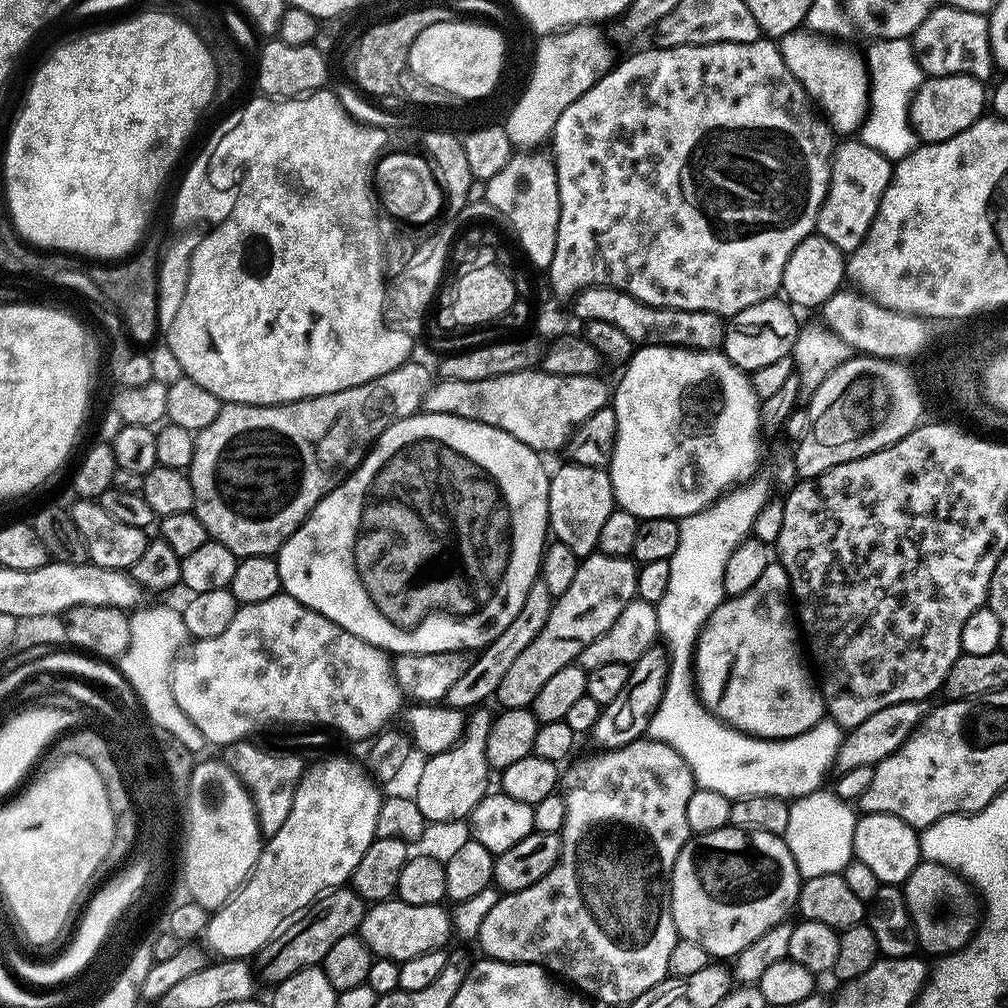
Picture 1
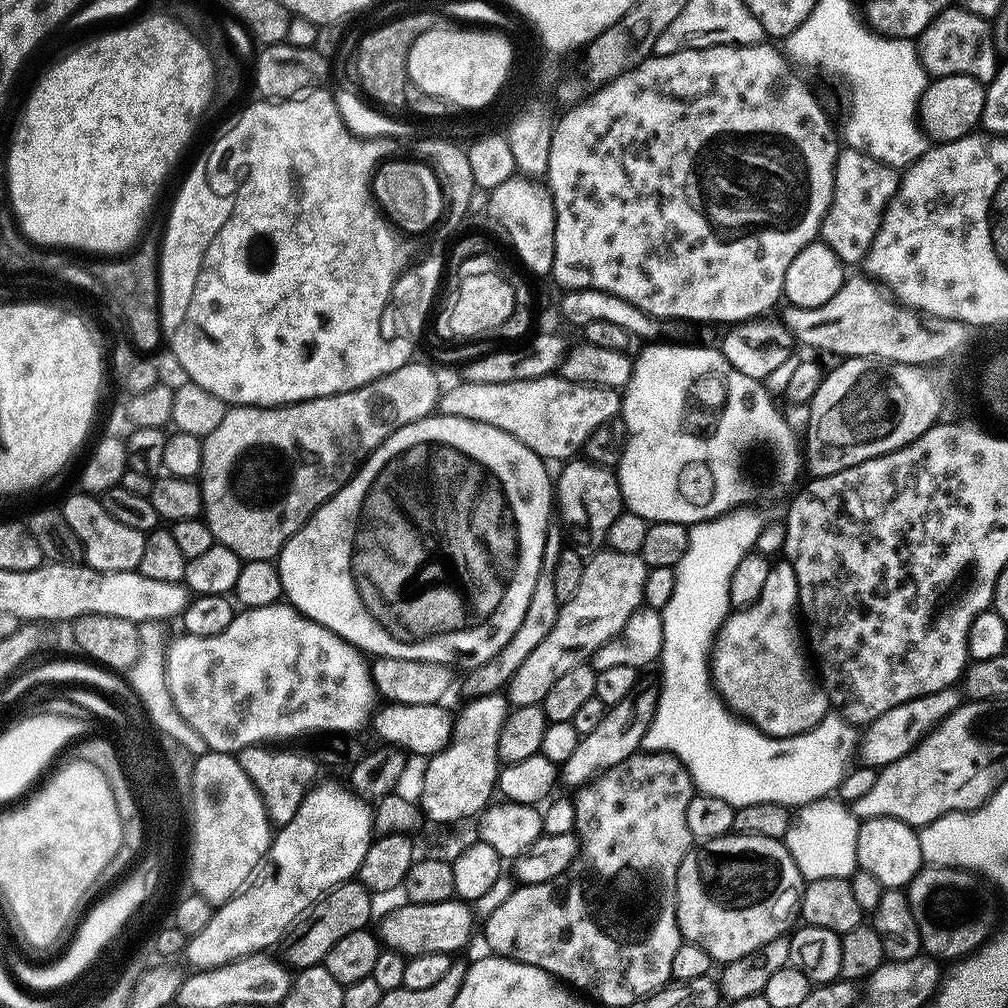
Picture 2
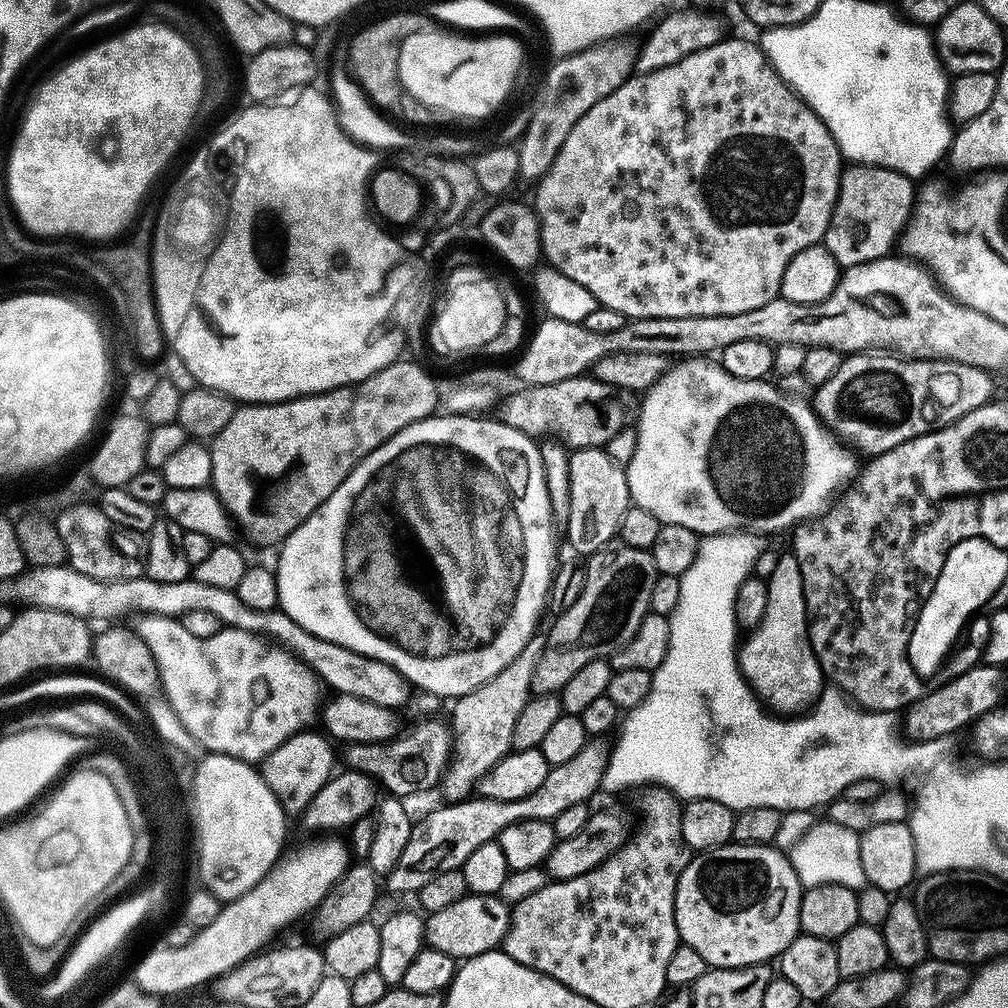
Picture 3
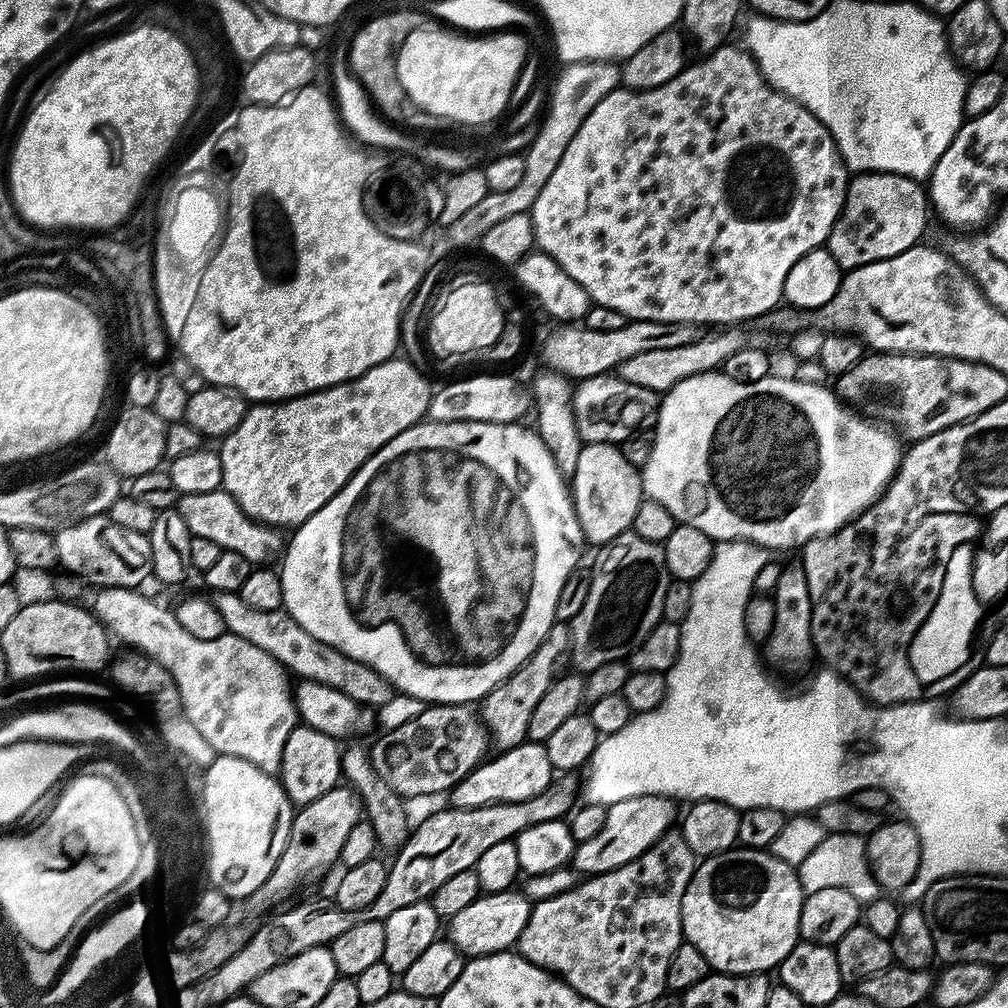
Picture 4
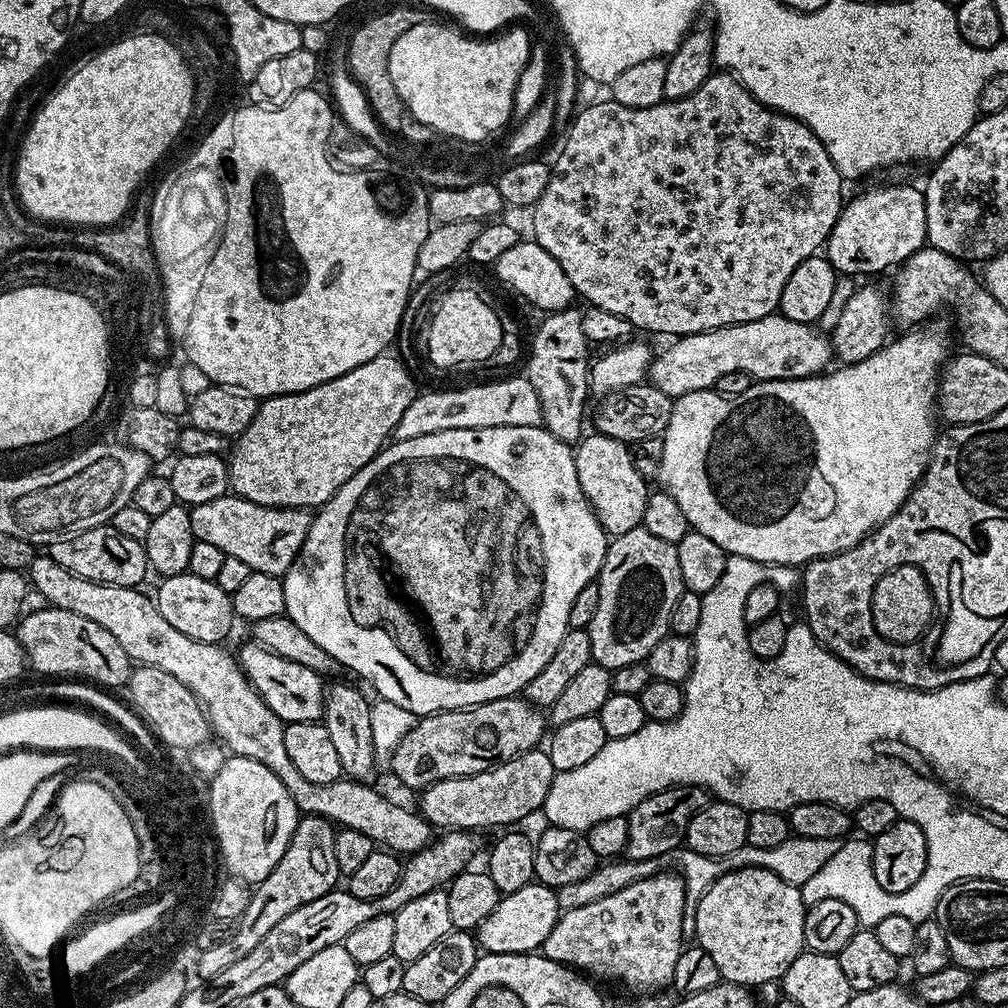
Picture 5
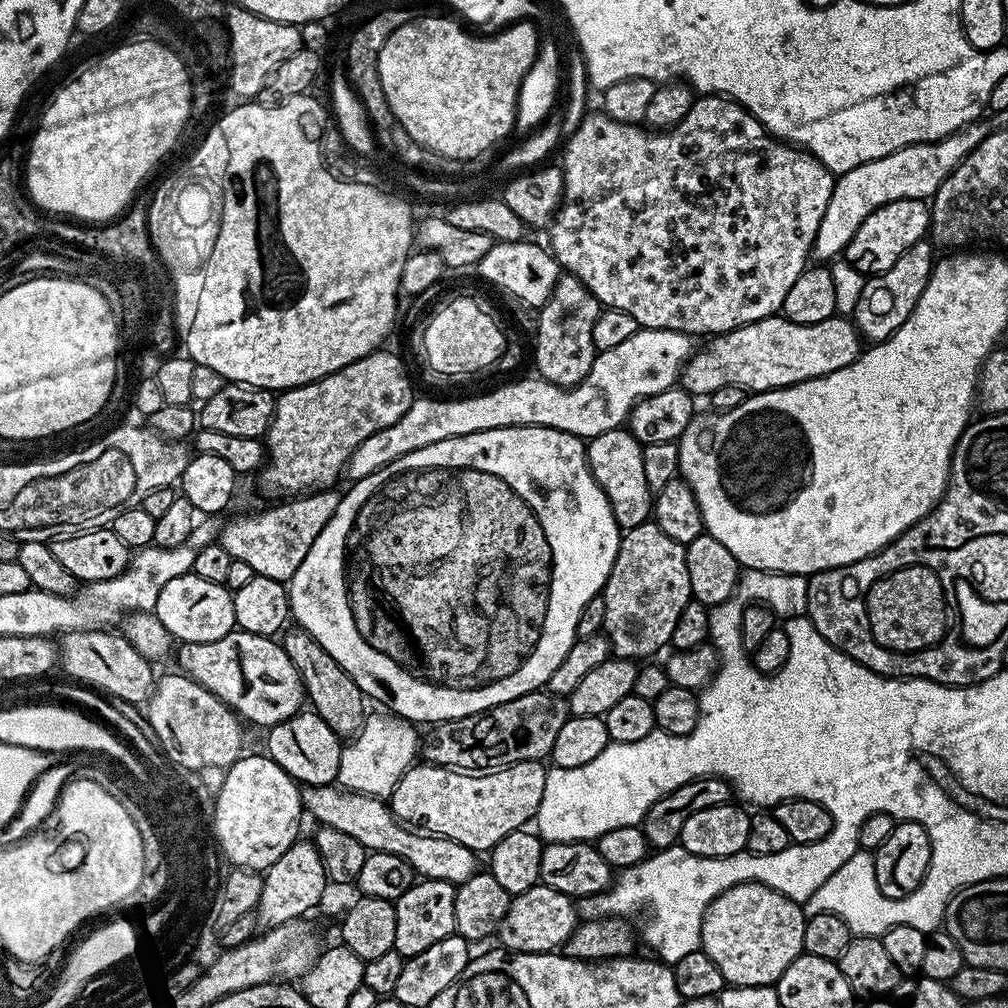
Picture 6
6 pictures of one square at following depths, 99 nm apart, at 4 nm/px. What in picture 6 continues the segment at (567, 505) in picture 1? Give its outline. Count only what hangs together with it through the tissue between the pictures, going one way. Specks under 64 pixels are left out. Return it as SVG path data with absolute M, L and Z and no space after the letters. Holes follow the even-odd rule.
M624 426L614 430L606 430L606 434L598 434L587 441L586 444L590 470L594 474L598 486L602 486L602 490L610 502L610 510L614 514L616 525L622 530L633 528L639 524L649 523L650 517L654 512L654 493L650 490L650 486L646 486L646 473L644 467L642 467L643 449L644 445L639 444L633 438L632 433Z

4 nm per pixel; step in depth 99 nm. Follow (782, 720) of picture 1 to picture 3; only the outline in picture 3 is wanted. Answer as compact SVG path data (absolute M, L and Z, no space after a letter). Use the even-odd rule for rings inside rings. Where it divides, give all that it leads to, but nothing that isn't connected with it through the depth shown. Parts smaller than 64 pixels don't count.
M791 554L781 555L774 574L767 577L767 582L766 612L756 628L745 635L748 637L745 640L743 637L738 648L740 673L747 680L749 688L773 713L800 714L811 709L820 699L826 677L808 641L808 611L798 558Z

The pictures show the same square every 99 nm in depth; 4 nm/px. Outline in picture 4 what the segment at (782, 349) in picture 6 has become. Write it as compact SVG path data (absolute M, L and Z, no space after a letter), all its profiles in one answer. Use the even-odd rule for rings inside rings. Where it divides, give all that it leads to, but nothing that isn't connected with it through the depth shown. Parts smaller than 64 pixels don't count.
M716 330L713 336L701 335L690 346L677 346L670 350L650 350L634 358L626 358L618 369L619 379L631 384L633 389L645 388L657 394L670 391L678 382L690 378L699 372L715 372L738 350L746 346L746 340L740 330Z

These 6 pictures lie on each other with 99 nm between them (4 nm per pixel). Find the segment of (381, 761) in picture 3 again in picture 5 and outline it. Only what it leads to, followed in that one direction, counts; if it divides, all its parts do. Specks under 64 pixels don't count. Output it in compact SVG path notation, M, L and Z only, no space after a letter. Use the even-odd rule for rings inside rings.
M519 695L507 696L506 698L498 698L497 700L486 702L485 704L475 704L472 708L455 708L449 712L432 712L428 716L419 717L415 726L410 730L410 734L406 734L406 738L402 738L402 740L398 742L398 746L395 748L395 750L392 751L392 755L390 757L390 763L392 763L392 772L397 776L398 779L401 780L402 783L405 784L406 787L416 788L415 790L426 789L434 782L445 780L446 778L473 776L479 772L485 772L486 770L490 770L496 764L504 764L516 756L521 756L524 752L533 751L533 749L539 745L536 743L538 743L540 739L540 743L545 739L546 728L544 732L544 720L546 724L545 713L541 711L541 709L537 708L535 704L528 703L527 700L521 698Z

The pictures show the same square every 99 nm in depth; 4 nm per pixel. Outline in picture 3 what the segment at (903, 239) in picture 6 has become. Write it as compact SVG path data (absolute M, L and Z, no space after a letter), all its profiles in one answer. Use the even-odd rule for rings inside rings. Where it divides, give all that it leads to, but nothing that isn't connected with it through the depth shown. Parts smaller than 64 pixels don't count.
M849 163L840 173L840 189L836 195L836 205L828 229L824 232L823 247L827 248L841 269L853 268L871 260L880 260L893 249L898 233L903 229L904 221L911 213L913 199L913 181L902 173L894 171L893 168L880 168L876 164Z

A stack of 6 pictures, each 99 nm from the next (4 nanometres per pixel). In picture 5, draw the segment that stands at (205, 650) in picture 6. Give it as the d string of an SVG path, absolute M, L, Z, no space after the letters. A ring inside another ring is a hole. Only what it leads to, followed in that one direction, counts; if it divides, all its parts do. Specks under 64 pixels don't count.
M253 640L246 642L236 657L245 676L270 710L287 724L321 721L324 714L326 684L320 673L296 662L290 662L289 659L281 658Z

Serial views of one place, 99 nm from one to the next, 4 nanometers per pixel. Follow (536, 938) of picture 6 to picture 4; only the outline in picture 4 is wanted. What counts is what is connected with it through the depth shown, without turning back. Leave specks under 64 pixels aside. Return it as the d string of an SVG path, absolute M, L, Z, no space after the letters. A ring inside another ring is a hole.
M523 891L489 892L480 895L470 906L447 921L446 936L465 957L493 956L495 952L507 952L519 941L526 930L526 922L532 913L533 901Z

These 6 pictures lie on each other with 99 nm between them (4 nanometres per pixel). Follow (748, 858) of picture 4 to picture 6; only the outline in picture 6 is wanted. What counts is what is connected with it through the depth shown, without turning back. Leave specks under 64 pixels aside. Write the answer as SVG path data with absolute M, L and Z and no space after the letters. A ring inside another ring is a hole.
M739 884L706 910L700 935L702 951L714 958L729 985L772 986L804 952L804 921L801 905L778 890L765 884Z

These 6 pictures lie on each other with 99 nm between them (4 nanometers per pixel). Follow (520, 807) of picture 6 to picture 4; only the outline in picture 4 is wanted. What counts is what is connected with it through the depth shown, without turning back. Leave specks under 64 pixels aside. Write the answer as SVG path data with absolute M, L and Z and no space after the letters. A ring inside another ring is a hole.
M525 742L501 751L500 756L485 759L466 778L459 780L450 789L451 807L481 808L484 804L509 804L522 802L542 794L554 779L554 770L550 766L550 754L546 754L543 743Z

